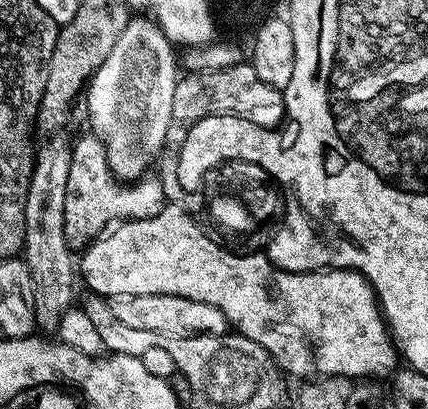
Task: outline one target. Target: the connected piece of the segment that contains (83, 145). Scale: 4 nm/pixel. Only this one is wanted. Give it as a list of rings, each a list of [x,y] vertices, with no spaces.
[[[86,132],[70,146],[70,176],[66,176],[66,208],[64,231],[73,251],[83,251],[113,224],[146,220],[158,216],[166,205],[162,184],[156,176],[144,176],[137,181],[121,181],[107,160],[107,150],[100,137]]]

